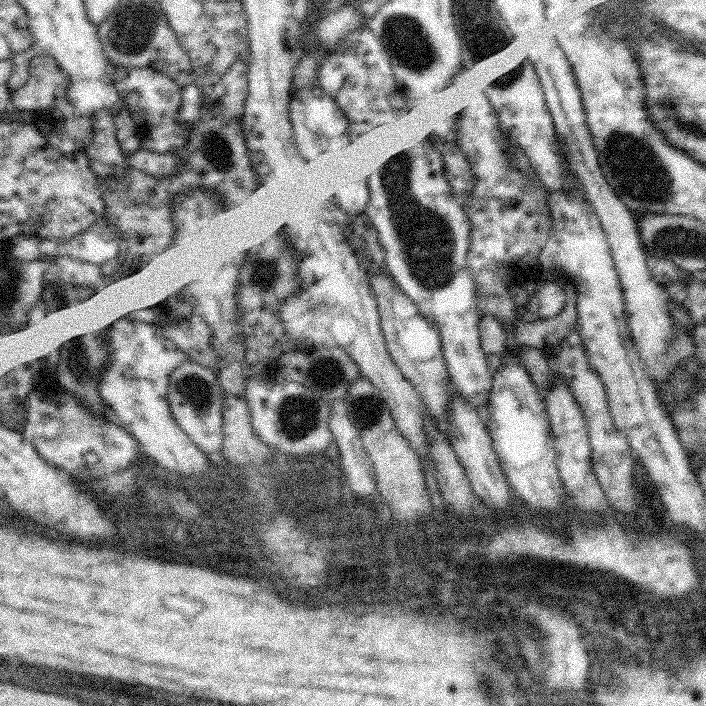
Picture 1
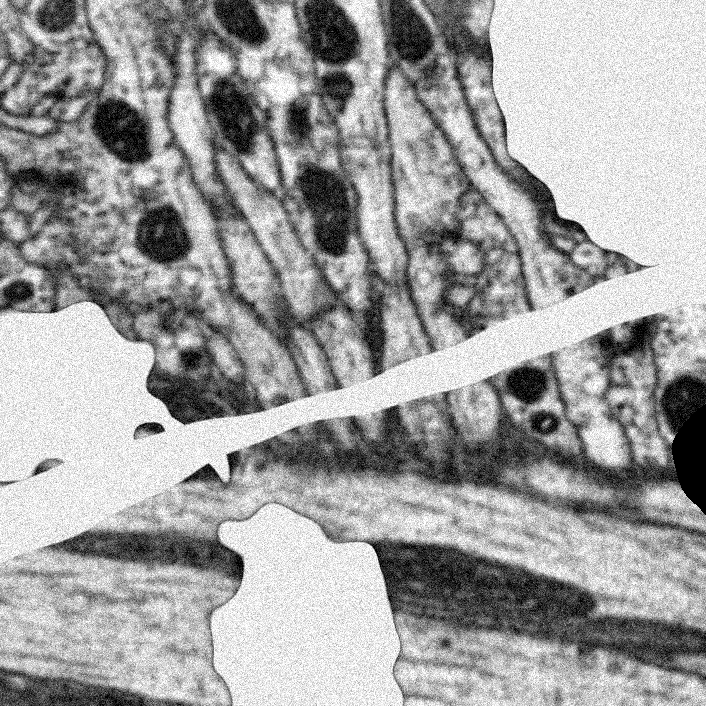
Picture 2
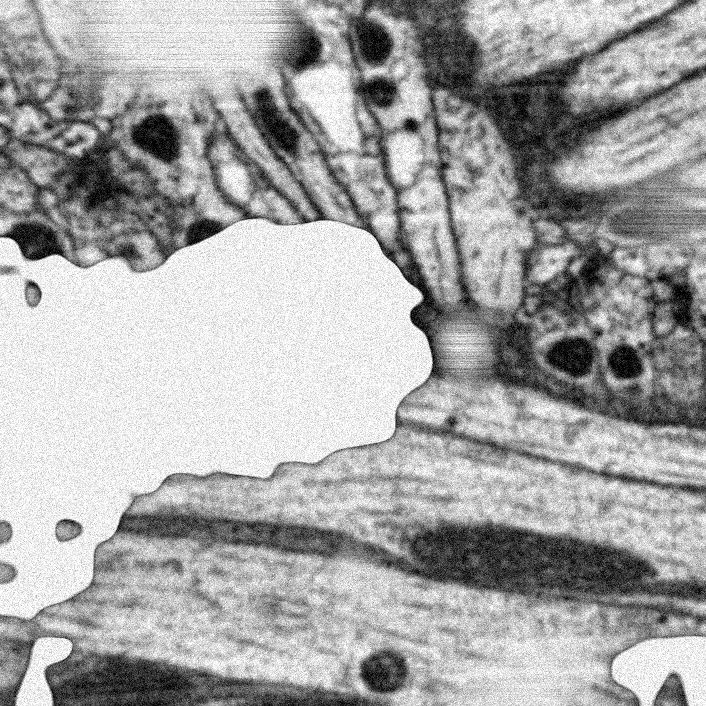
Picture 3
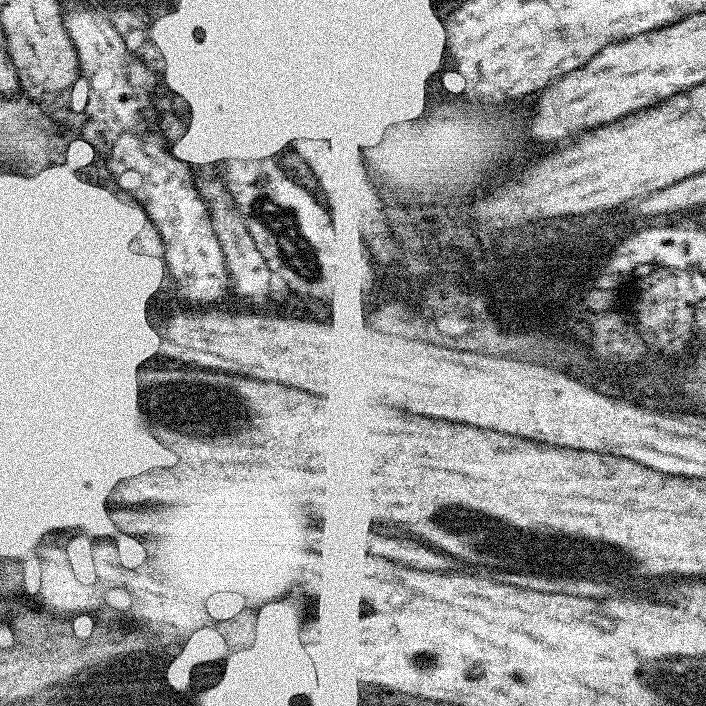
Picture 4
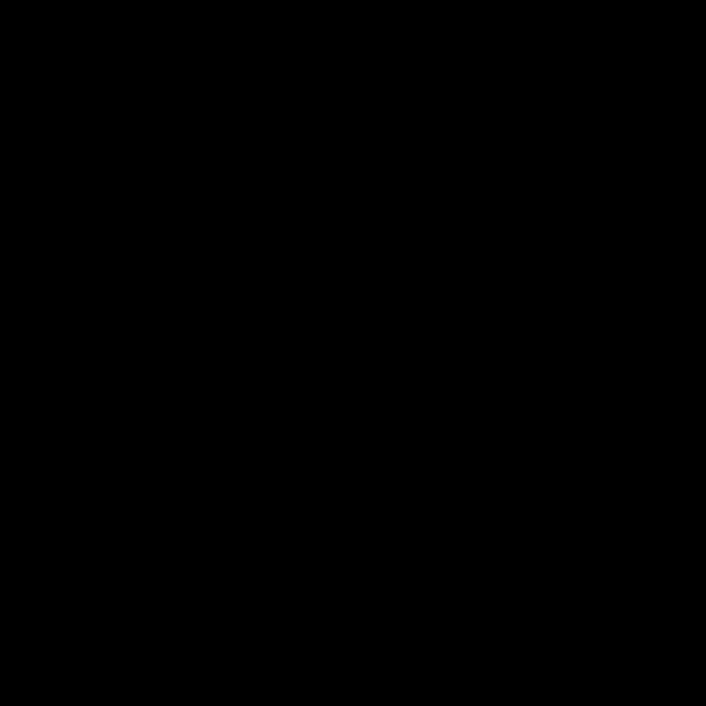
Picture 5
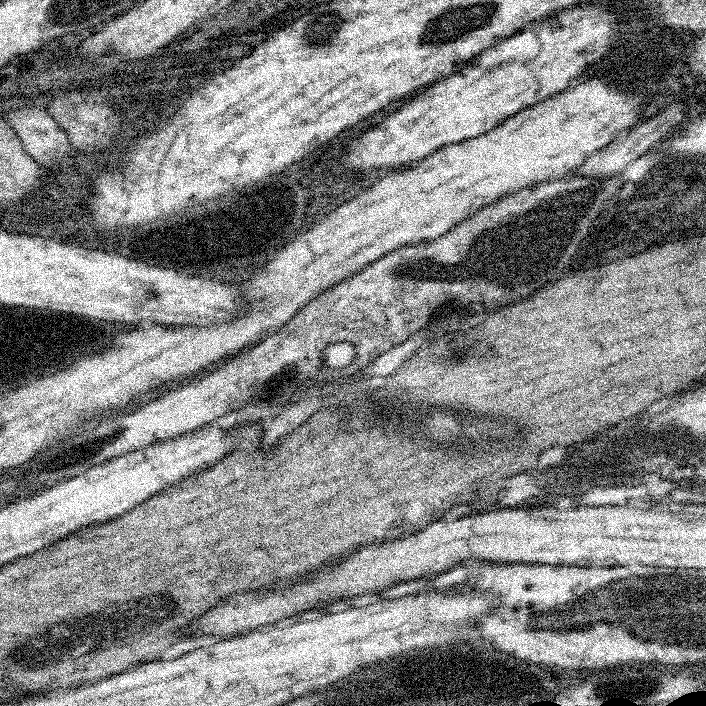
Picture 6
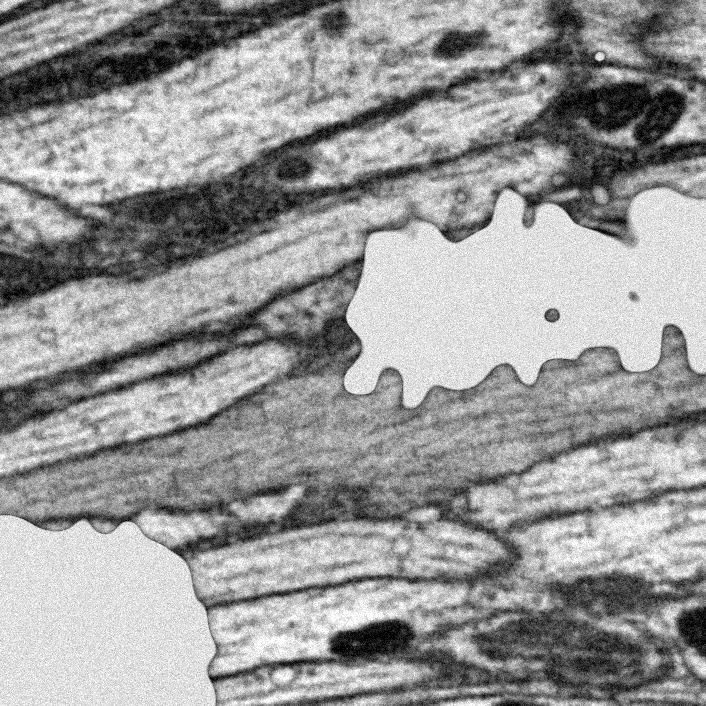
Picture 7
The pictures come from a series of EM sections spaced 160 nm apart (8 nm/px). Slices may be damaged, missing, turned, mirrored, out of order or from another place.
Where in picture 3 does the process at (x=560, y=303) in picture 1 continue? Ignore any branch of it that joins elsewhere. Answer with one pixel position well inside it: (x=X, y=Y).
(x=544, y=264)

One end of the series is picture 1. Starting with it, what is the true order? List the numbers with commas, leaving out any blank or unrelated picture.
1, 2, 3, 4, 6, 7

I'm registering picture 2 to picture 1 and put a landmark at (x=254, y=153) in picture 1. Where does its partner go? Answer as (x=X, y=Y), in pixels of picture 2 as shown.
(x=171, y=139)

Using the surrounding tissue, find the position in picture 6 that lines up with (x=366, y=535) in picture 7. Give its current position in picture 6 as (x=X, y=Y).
(x=441, y=530)

